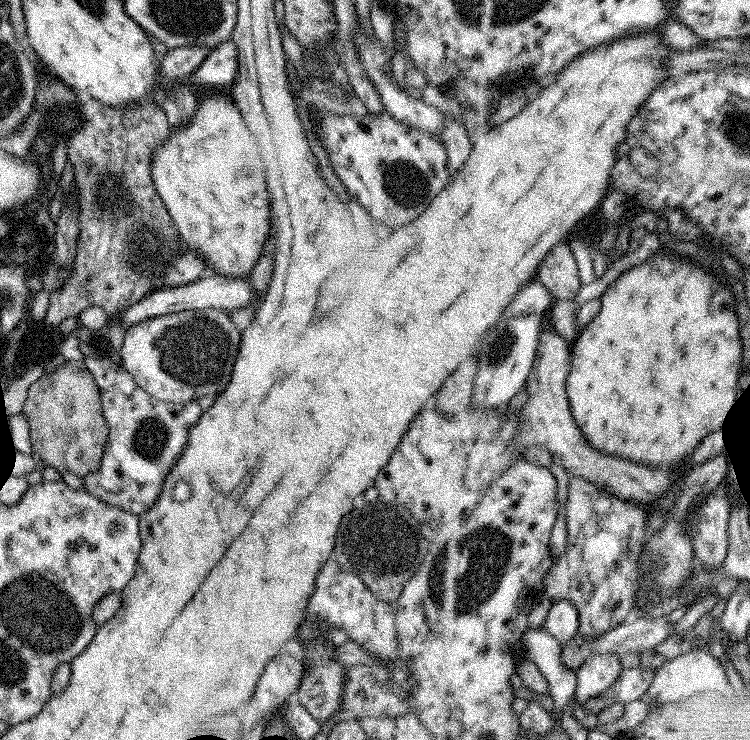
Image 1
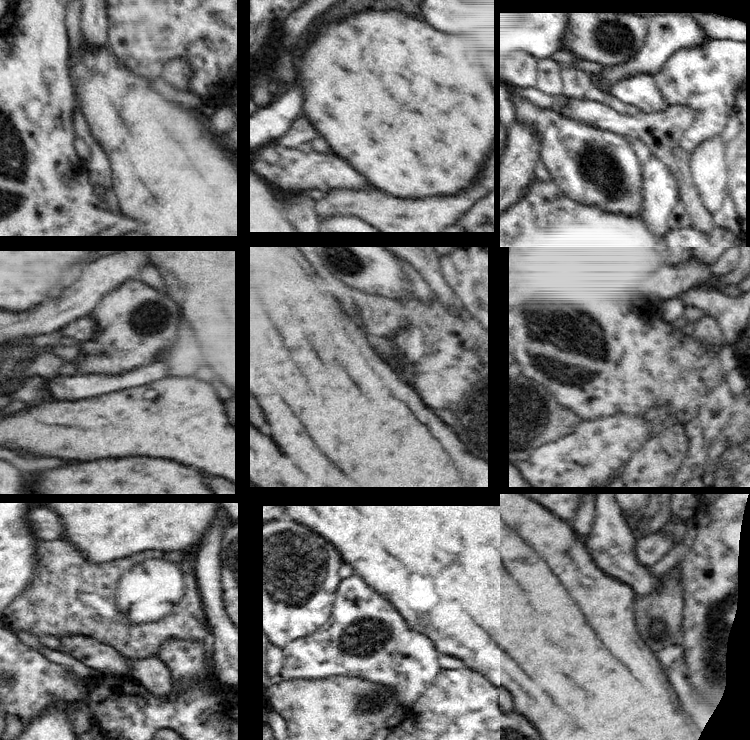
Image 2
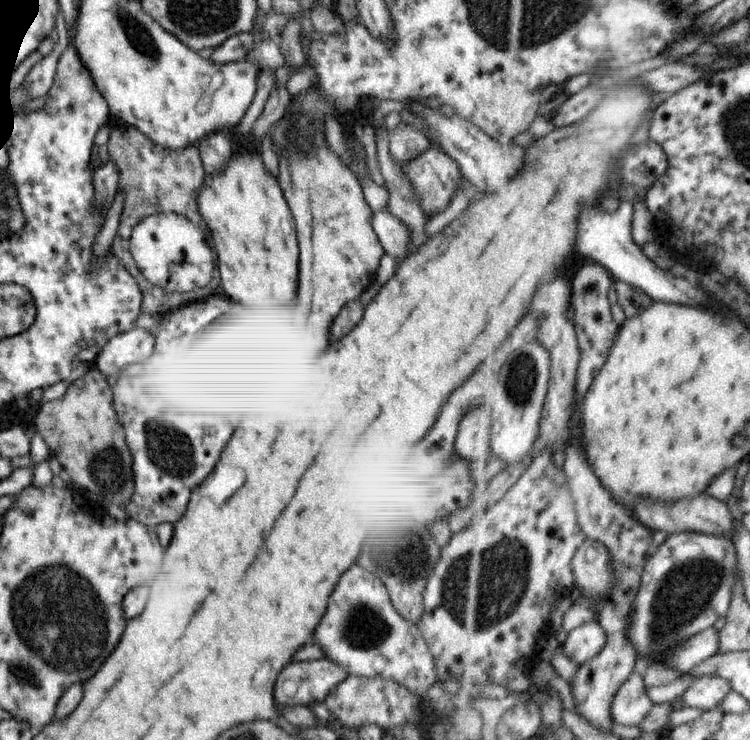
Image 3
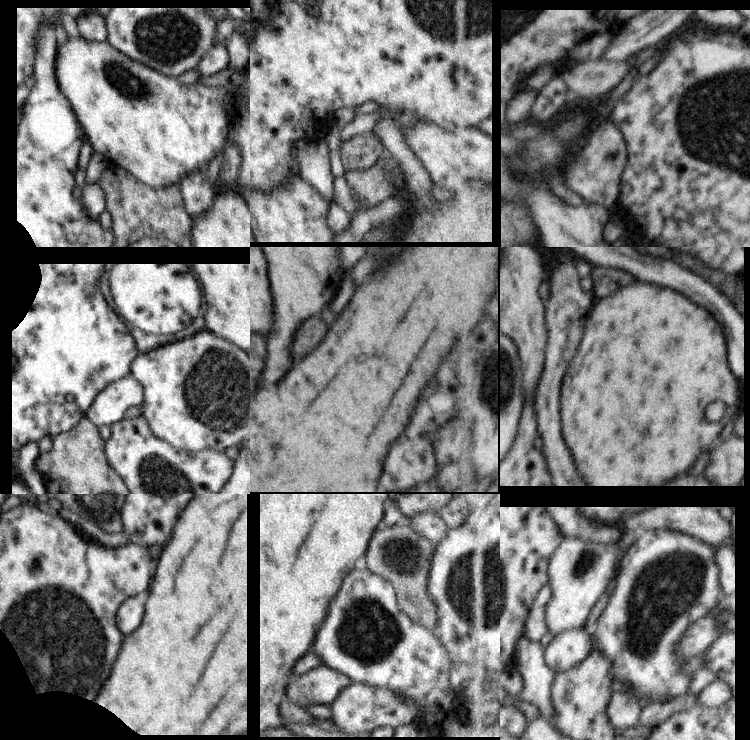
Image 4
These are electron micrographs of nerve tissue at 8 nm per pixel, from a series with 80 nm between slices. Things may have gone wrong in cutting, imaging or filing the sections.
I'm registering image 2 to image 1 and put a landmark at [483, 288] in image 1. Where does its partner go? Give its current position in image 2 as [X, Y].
[271, 256]

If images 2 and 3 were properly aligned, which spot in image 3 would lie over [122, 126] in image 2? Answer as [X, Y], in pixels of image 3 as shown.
[597, 126]

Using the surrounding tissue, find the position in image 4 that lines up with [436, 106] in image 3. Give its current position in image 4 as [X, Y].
[388, 103]

